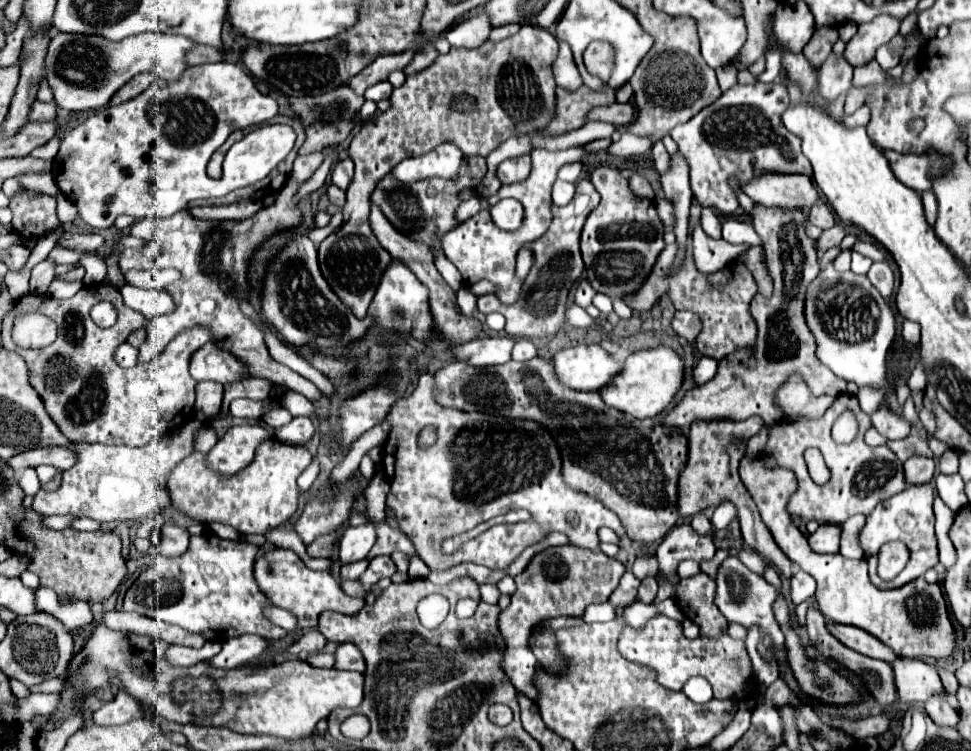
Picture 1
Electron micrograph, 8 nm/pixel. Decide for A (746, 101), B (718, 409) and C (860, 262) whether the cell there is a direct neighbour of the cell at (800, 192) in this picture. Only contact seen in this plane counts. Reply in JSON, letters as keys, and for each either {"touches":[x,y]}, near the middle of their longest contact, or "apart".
{"A":{"touches":[777,172]},"B":{"touches":[782,206]},"C":"apart"}

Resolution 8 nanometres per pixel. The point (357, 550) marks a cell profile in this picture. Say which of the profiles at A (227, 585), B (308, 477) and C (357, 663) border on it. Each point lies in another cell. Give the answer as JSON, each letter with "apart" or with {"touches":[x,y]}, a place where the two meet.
{"A":"apart","B":"apart","C":"apart"}

